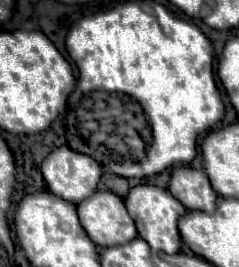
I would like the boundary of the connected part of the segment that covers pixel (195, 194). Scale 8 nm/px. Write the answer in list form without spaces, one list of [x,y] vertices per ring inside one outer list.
[[[179,167],[173,171],[169,193],[173,193],[173,197],[177,197],[189,211],[201,209],[205,213],[213,213],[217,207],[217,193],[209,185],[209,179],[203,171],[191,167]]]

